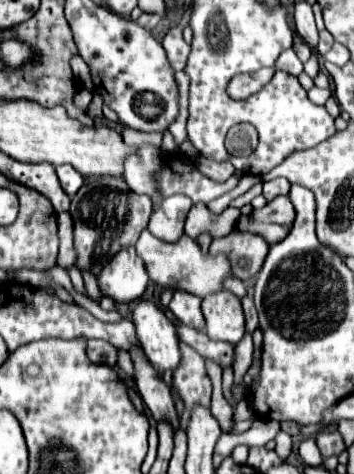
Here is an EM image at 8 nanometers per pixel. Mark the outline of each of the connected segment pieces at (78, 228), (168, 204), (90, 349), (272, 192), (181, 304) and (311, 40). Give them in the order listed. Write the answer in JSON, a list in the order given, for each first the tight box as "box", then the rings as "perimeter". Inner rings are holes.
[{"box":[70,177,144,275],"perimeter":[[[86,177],[82,189],[72,197],[70,215],[74,221],[76,267],[84,273],[100,275],[118,249],[134,245],[144,229],[144,197],[130,191],[122,177]]]},{"box":[148,195,192,241],"perimeter":[[[172,195],[162,199],[160,207],[152,211],[148,229],[166,241],[178,241],[178,237],[184,233],[184,221],[192,207],[190,197],[186,195]]]},{"box":[86,339,116,367],"perimeter":[[[90,339],[88,347],[86,347],[86,353],[88,353],[88,359],[92,363],[116,367],[116,347],[102,341],[102,339]]]},{"box":[264,179,290,201],"perimeter":[[[274,179],[264,183],[264,197],[266,201],[272,201],[278,195],[288,195],[290,191],[290,181],[288,179]]]},{"box":[170,291,204,329],"perimeter":[[[174,291],[174,297],[170,301],[170,311],[176,315],[178,321],[184,325],[190,325],[194,329],[204,329],[202,311],[200,311],[200,297],[194,297],[186,291]]]},{"box":[294,1,318,49],"perimeter":[[[306,1],[296,3],[294,7],[294,19],[296,19],[296,31],[298,35],[314,49],[318,43],[318,29],[314,23],[314,13],[312,13],[312,5]]]}]

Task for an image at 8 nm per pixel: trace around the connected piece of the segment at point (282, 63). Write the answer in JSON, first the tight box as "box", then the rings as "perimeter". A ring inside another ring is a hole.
{"box":[276,49,302,75],"perimeter":[[[286,49],[286,51],[278,57],[276,67],[282,69],[282,71],[288,71],[288,73],[292,73],[292,75],[300,75],[300,73],[302,73],[302,63],[300,63],[300,59],[296,57],[294,49]]]}

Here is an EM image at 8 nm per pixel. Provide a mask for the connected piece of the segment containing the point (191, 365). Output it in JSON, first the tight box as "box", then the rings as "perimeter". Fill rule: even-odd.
{"box":[172,343,212,429],"perimeter":[[[180,343],[180,349],[182,349],[182,365],[178,369],[178,377],[174,377],[172,383],[178,393],[178,399],[184,403],[184,411],[180,415],[180,427],[186,429],[194,405],[210,407],[212,385],[202,365],[204,359],[184,343]]]}

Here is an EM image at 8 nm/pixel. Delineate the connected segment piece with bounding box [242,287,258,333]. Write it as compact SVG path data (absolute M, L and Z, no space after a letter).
M248 287L248 295L242 299L242 305L244 305L244 317L246 317L246 333L252 333L258 327L258 313L252 301L252 287Z

